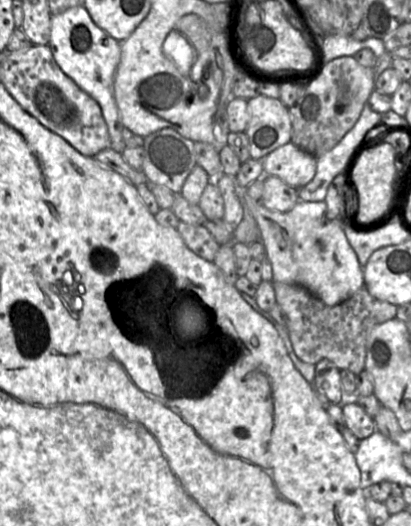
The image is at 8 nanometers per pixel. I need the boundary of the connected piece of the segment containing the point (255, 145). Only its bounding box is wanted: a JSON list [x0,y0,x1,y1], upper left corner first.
[246,95,291,159]

